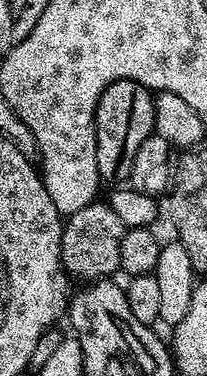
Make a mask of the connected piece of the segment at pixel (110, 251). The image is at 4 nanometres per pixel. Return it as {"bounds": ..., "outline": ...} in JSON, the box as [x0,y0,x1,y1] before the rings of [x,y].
{"bounds":[61,200,126,280],"outline":[[[95,200],[87,204],[87,208],[79,208],[79,212],[68,215],[61,232],[61,265],[64,266],[65,273],[74,279],[85,278],[81,280],[116,275],[121,264],[120,241],[123,240],[126,229],[124,222],[105,200]]]}

